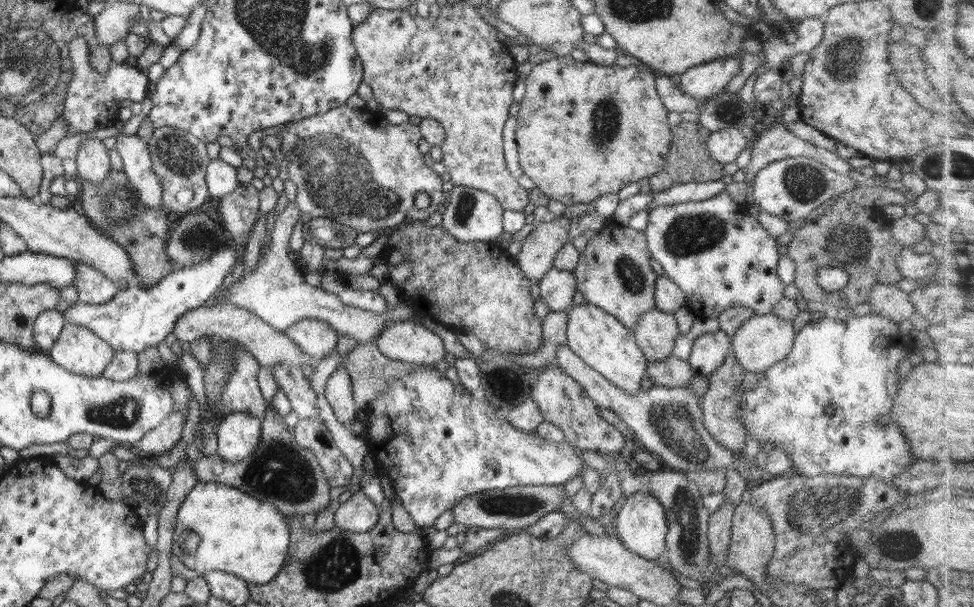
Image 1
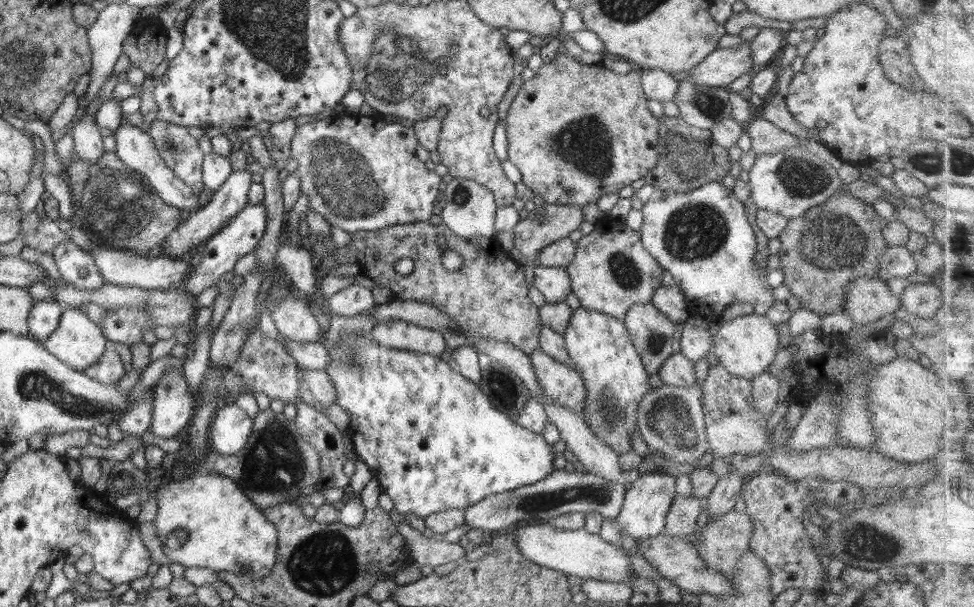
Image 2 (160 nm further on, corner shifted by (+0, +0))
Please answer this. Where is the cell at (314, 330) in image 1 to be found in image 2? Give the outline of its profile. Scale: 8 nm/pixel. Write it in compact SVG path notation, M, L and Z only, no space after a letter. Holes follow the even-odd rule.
M286 299L270 311L276 328L286 339L298 342L322 340L323 328L304 300Z

